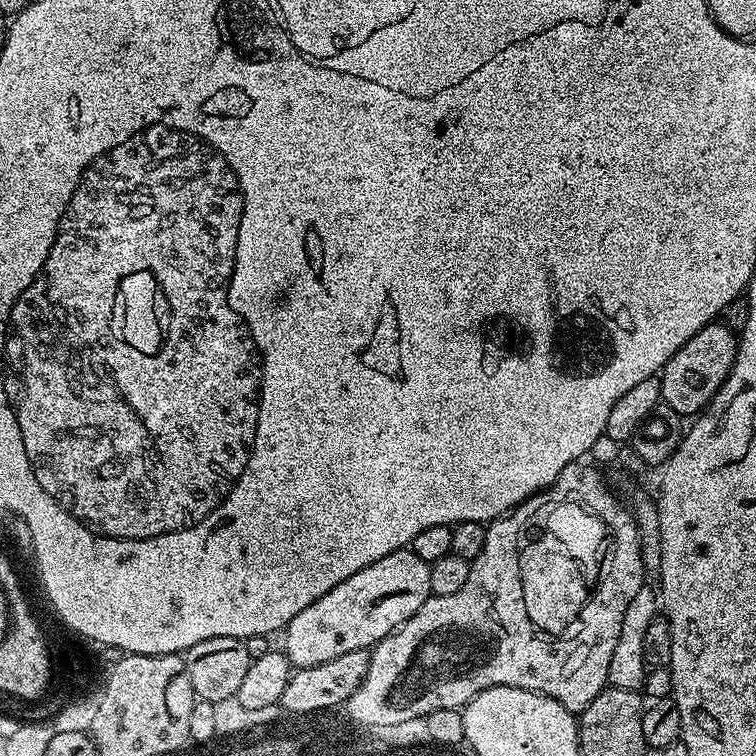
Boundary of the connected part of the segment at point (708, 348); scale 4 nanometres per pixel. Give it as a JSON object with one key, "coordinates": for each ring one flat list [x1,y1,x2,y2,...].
{"coordinates":[[722,322,702,326,702,330,698,330,698,334,694,334,694,338,679,348,660,369,661,401,669,404,682,418,692,418,703,412,734,366,737,343,737,333,731,332]]}

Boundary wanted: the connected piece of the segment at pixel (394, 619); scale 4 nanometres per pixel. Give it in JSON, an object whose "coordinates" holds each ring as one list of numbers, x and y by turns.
{"coordinates":[[401,550,399,552,391,552,382,558,378,558,378,562,374,562,370,566,366,566,362,570,358,570,354,574,350,574,350,578,346,578,342,582,338,582,338,586,334,586,326,594,322,594,314,602,310,602,310,606,306,606,306,610,302,610,298,614,294,614,294,618,283,629,284,646,282,652,287,657,289,665,293,669,309,668,310,666,318,666,322,662,330,662,330,658,338,658,338,654,346,654,350,650,358,650,359,648,371,649,379,640,387,638,391,632,396,631,405,620,408,620,422,606,422,602,428,599,430,593,428,590,428,569,429,561,423,560,415,556,411,550]]}

